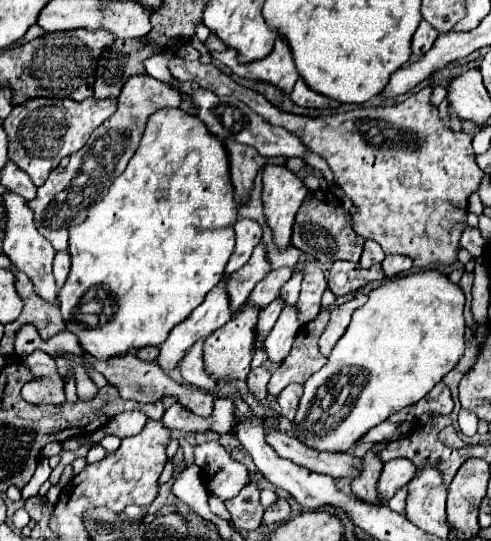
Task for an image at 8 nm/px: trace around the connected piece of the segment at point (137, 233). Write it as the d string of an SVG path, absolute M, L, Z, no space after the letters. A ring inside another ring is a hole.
M163 108L157 114L153 114L147 122L145 134L141 138L139 150L135 152L135 156L129 160L125 172L121 176L117 176L111 184L111 188L107 192L107 196L97 202L87 218L73 226L69 230L69 254L71 254L71 272L63 284L63 288L59 290L59 308L61 308L61 316L65 320L65 328L69 332L73 332L79 338L79 344L83 348L85 354L91 354L93 358L115 358L119 354L127 354L129 350L137 350L137 348L147 348L147 346L161 346L167 340L167 334L171 332L173 326L177 326L179 322L183 322L207 296L207 292L217 286L223 278L223 270L229 262L229 256L233 254L233 246L235 246L235 238L233 238L233 224L237 220L237 204L233 198L233 186L231 186L231 178L229 178L229 162L227 162L227 150L223 148L223 142L219 142L217 136L213 136L207 126L203 126L203 122L199 118L191 118L191 114L183 112L181 108ZM93 286L105 286L111 290L111 294L115 294L115 300L111 298L111 306L107 306L109 312L101 312L101 314L83 314L81 310L75 310L81 302L81 298L85 296L85 292Z

